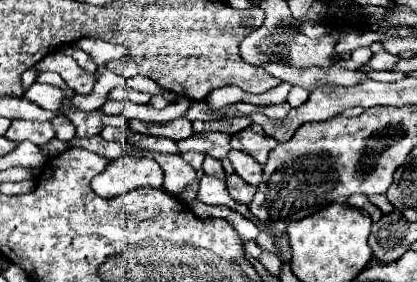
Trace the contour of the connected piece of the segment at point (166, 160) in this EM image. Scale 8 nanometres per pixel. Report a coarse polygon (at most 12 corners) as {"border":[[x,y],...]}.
{"border":[[139,149],[125,155],[155,159],[165,171],[163,187],[177,195],[197,173],[181,155]]}

